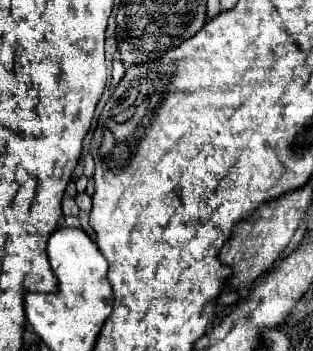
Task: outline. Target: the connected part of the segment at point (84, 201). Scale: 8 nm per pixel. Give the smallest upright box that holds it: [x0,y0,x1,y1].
[76,194,94,238]

